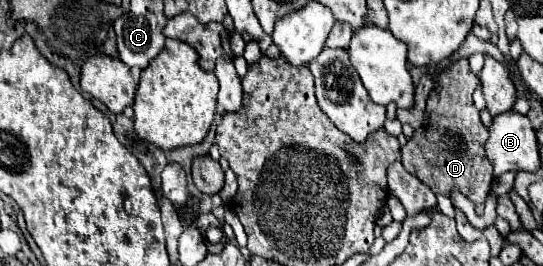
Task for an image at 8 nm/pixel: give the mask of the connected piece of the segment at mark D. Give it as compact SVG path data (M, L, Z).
M465 58L441 72L435 80L435 88L427 98L425 126L415 130L413 138L401 148L401 162L407 172L419 178L435 194L447 196L451 190L463 192L475 202L477 214L481 216L493 182L493 166L485 156L489 130L483 126L479 112L473 106L473 92L477 86L479 78L471 72Z

